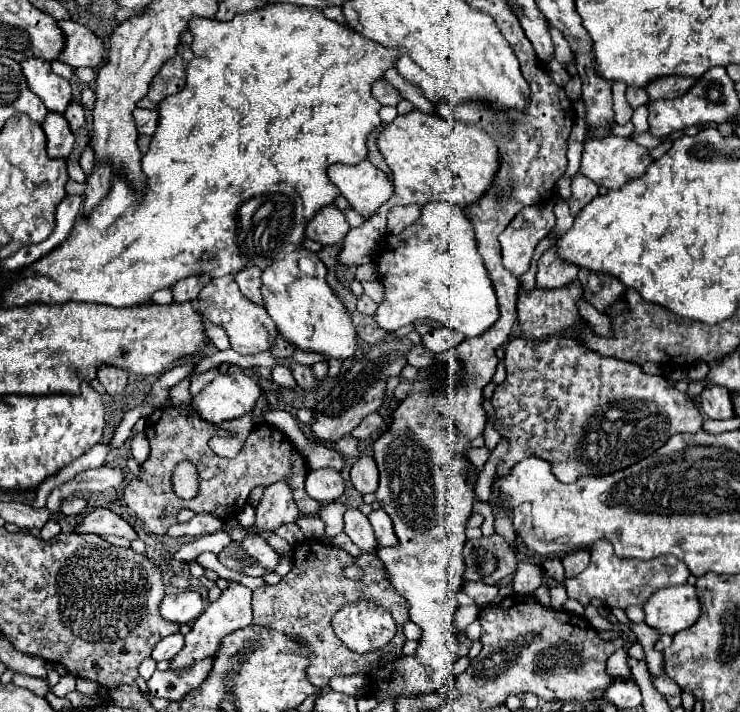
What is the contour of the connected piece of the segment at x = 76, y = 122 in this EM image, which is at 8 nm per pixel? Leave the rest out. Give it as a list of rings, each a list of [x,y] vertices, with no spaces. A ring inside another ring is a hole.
[[[71,101],[69,111],[65,111],[65,119],[69,121],[69,127],[75,133],[77,129],[81,129],[85,125],[85,111],[83,111],[83,107],[79,103]]]

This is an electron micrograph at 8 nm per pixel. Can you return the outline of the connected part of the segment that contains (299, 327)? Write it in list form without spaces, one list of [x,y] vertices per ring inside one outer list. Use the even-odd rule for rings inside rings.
[[[299,249],[299,251],[289,253],[285,259],[269,265],[263,271],[261,293],[265,297],[267,313],[277,323],[277,329],[283,333],[283,337],[287,341],[291,341],[301,351],[317,353],[317,355],[323,355],[327,359],[345,361],[345,359],[349,359],[349,357],[353,357],[357,353],[359,339],[357,339],[357,331],[355,331],[355,327],[351,323],[351,315],[345,311],[345,305],[335,297],[335,293],[327,285],[325,277],[327,277],[327,267],[319,259],[319,255],[313,253],[313,251],[307,251],[307,249]]]

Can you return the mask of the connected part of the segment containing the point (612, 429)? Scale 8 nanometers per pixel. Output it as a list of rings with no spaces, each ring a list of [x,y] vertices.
[[[517,337],[505,347],[505,367],[507,379],[495,389],[493,407],[497,413],[495,427],[501,437],[509,439],[511,447],[497,465],[497,473],[509,473],[521,457],[537,453],[553,461],[559,481],[573,483],[581,475],[605,475],[625,469],[655,453],[669,437],[677,433],[697,433],[703,427],[703,413],[689,393],[677,391],[665,377],[649,375],[639,365],[615,357],[601,357],[571,337],[549,337],[541,341]]]

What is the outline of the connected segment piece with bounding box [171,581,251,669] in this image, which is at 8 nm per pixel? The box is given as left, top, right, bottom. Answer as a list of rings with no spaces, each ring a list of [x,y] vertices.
[[[229,581],[229,587],[221,591],[221,597],[217,601],[209,603],[209,607],[195,619],[189,633],[185,635],[185,647],[181,649],[181,653],[177,653],[177,657],[173,657],[171,667],[183,669],[183,667],[193,665],[193,661],[215,655],[219,645],[221,645],[221,639],[227,633],[233,633],[235,629],[247,627],[249,623],[251,623],[251,591],[243,585],[239,585],[237,581]]]

